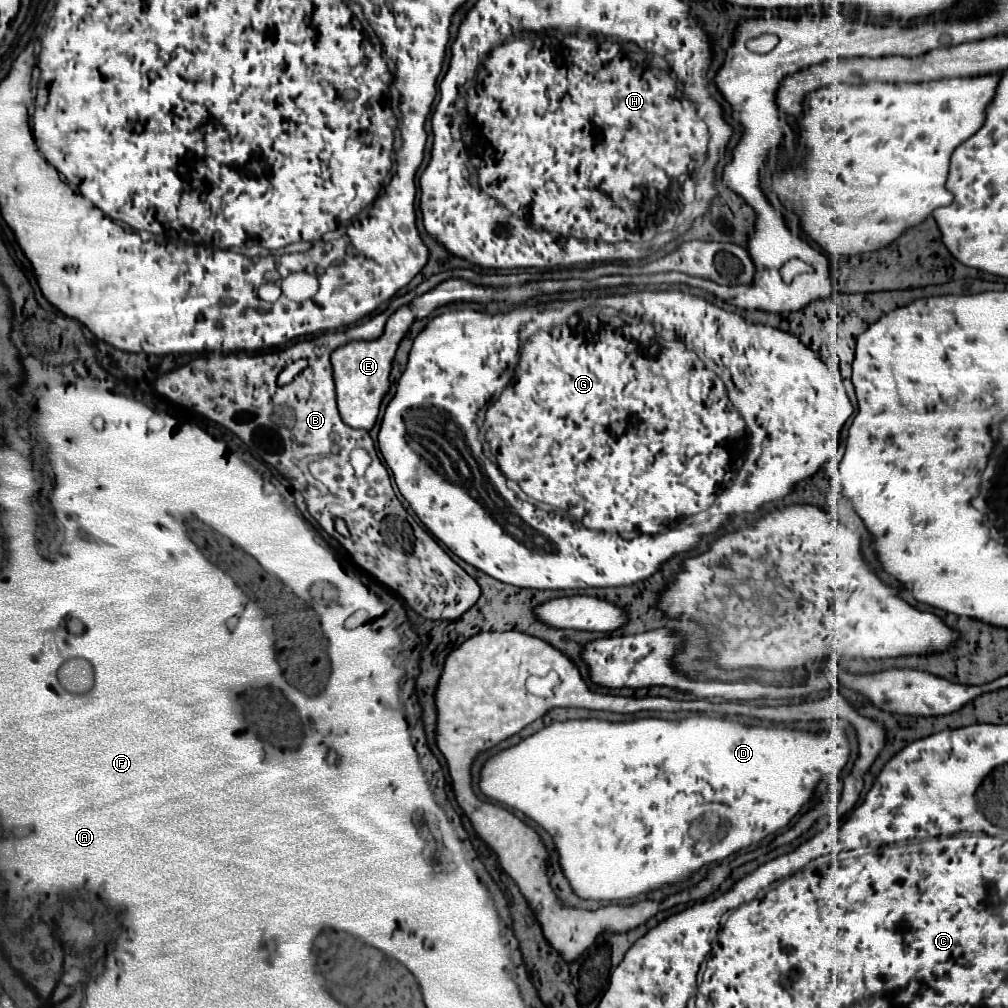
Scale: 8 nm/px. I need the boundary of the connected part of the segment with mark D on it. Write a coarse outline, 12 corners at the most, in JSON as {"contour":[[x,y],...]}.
{"contour":[[728,717],[568,719],[480,769],[622,901],[784,829],[850,757]]}

